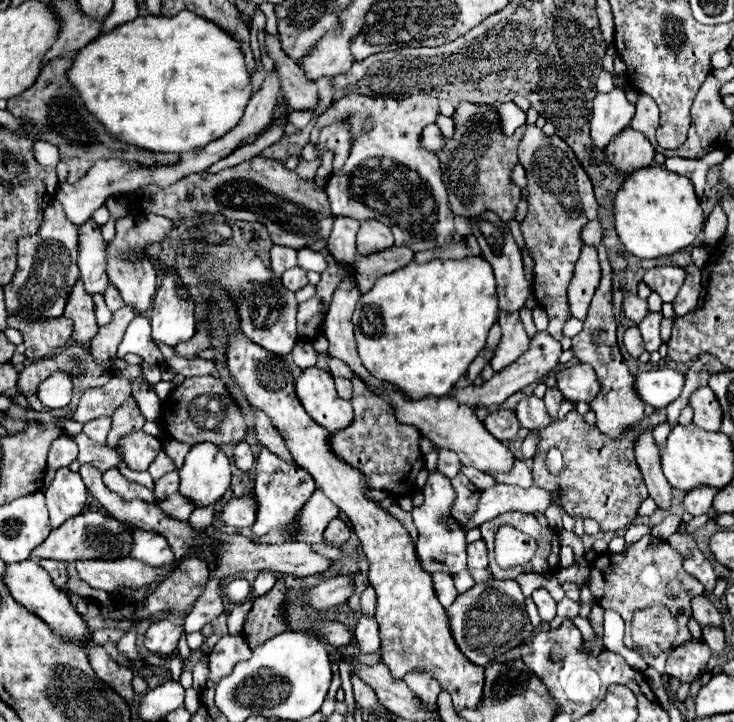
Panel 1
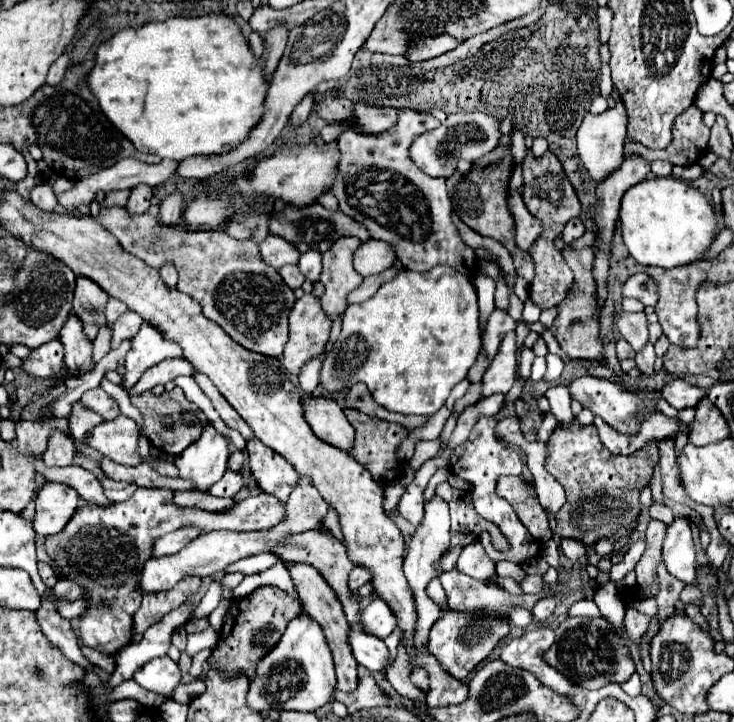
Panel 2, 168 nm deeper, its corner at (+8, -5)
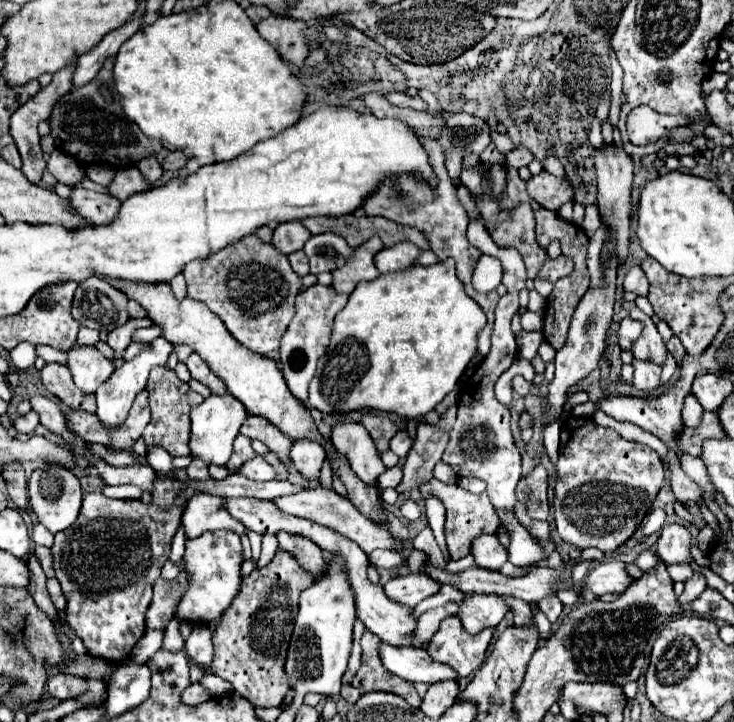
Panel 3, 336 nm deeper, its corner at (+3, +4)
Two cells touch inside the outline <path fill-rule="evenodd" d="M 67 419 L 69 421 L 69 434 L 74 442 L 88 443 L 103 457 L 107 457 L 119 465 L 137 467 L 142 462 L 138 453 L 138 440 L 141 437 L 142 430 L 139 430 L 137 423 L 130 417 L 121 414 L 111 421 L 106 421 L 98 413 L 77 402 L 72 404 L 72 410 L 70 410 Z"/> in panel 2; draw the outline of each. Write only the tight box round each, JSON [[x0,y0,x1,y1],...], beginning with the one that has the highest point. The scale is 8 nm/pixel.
[[67,402,105,443],[87,415,142,467]]

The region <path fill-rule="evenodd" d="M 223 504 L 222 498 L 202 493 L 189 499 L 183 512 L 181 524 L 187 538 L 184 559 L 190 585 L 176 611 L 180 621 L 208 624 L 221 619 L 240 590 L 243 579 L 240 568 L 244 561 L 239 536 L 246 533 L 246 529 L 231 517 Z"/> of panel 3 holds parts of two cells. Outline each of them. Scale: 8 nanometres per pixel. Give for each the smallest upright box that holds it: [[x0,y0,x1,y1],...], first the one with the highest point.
[[181,493,246,540],[176,530,243,624]]

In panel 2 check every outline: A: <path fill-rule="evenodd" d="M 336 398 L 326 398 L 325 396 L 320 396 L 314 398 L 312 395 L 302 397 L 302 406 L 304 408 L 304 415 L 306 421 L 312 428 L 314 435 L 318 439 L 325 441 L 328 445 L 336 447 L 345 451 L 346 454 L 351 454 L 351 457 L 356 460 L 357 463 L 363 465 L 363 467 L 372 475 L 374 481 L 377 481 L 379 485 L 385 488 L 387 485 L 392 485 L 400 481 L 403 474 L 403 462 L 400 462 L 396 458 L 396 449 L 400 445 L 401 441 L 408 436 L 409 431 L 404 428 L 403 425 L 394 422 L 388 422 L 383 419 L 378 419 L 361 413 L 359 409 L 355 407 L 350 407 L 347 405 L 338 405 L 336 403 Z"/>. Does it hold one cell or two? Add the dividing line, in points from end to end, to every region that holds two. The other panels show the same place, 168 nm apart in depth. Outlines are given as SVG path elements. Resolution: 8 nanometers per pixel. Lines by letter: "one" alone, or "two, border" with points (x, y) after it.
A: two, border (344, 405), (342, 409), (345, 417), (354, 429), (354, 443), (350, 452)

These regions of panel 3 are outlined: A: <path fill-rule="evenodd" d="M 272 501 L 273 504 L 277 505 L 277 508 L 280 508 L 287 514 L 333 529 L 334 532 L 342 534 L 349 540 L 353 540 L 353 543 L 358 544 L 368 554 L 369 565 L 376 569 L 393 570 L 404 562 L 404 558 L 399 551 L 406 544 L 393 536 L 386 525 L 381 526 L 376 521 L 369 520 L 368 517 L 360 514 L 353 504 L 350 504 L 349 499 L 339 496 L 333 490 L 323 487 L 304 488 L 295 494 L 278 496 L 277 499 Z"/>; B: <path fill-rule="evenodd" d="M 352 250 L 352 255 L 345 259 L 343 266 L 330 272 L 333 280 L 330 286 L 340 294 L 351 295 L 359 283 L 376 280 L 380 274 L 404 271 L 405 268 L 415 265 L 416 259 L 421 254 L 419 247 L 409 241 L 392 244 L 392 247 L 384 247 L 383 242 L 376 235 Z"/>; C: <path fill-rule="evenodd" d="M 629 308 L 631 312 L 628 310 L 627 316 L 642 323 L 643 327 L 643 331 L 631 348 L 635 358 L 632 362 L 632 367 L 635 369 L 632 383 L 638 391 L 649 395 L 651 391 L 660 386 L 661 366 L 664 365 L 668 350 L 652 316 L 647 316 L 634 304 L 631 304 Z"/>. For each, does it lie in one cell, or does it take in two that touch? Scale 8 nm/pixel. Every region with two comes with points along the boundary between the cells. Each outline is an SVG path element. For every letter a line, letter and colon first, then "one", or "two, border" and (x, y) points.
A: two, border (398, 551), (377, 548), (368, 555)
B: two, border (383, 246), (373, 257), (373, 264), (380, 273)
C: two, border (635, 359), (651, 359), (660, 366)

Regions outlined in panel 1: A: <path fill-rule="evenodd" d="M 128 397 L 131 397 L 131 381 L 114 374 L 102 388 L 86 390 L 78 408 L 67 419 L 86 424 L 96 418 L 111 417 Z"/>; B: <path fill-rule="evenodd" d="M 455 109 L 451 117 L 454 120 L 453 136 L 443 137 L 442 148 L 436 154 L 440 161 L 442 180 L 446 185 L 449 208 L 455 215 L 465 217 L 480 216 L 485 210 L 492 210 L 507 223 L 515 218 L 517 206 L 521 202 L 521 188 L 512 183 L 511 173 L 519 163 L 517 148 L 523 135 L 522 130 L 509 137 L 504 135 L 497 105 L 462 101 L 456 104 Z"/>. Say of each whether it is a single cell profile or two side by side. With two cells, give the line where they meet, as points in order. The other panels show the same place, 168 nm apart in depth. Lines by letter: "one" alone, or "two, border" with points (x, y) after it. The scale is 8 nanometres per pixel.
A: one
B: one

